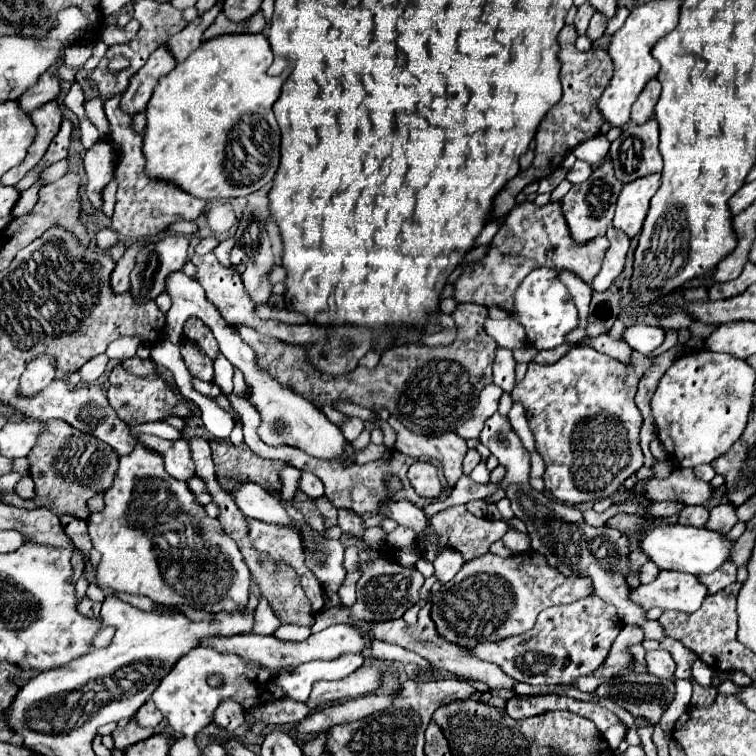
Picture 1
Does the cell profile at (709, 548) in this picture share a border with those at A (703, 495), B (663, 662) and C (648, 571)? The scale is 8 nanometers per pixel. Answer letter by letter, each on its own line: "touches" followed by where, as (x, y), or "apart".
A: apart
B: apart
C: touches (656, 564)

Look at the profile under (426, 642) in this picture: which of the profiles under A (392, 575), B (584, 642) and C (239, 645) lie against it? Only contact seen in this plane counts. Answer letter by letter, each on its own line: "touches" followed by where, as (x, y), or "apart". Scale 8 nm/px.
A: touches (378, 622)
B: touches (495, 663)
C: touches (366, 630)

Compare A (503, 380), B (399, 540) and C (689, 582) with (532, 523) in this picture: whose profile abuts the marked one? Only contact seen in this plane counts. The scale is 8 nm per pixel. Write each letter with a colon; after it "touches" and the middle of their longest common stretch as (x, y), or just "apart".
A: apart
B: apart
C: touches (637, 601)

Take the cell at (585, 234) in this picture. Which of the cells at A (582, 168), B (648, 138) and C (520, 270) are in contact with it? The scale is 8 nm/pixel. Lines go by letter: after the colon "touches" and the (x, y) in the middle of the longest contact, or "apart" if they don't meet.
A: touches (587, 178)
B: touches (614, 171)
C: touches (570, 230)

